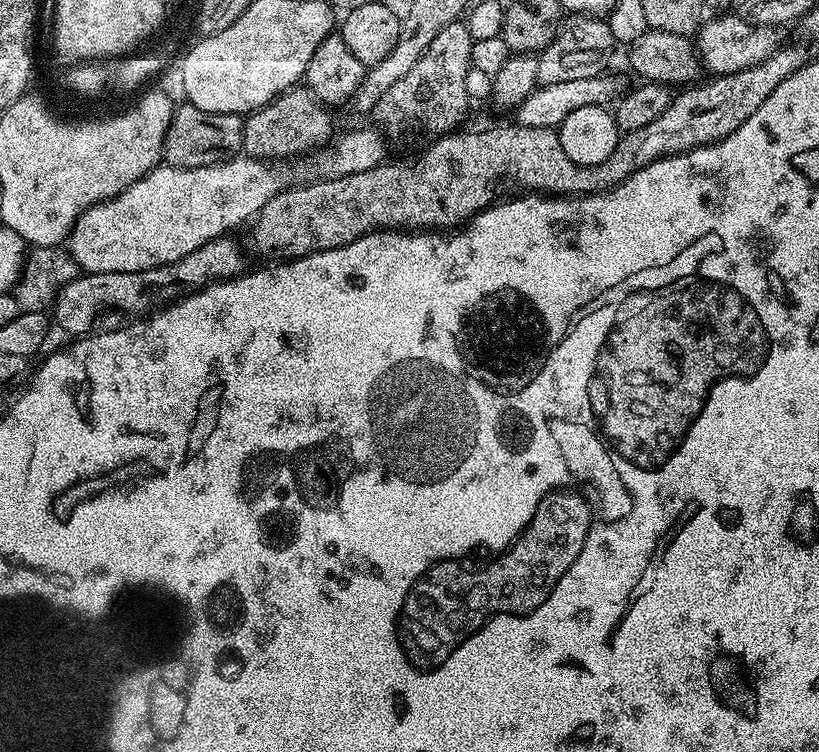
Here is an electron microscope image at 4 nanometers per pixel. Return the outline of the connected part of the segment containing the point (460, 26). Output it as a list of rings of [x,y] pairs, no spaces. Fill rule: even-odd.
[[[463,19],[450,22],[450,26],[442,26],[434,42],[430,42],[426,54],[414,62],[411,70],[395,86],[390,86],[390,90],[382,94],[378,106],[374,106],[370,114],[371,119],[376,119],[375,123],[389,137],[400,136],[403,132],[417,132],[420,136],[436,138],[459,129],[460,119],[470,107],[466,94],[466,74],[472,67],[472,44],[470,30]]]

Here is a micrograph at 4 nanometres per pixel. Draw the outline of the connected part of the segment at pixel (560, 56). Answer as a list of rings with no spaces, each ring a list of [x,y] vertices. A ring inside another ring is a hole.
[[[569,15],[561,23],[560,31],[536,56],[538,62],[537,85],[554,84],[556,82],[574,82],[574,78],[594,78],[609,70],[608,63],[612,60],[612,48],[617,43],[610,34],[607,19],[598,16]]]

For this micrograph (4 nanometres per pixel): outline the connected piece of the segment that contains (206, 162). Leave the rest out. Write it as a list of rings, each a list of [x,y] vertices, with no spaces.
[[[184,102],[172,114],[168,133],[164,138],[163,159],[173,168],[197,168],[223,164],[244,147],[244,120],[237,114],[203,112]]]

